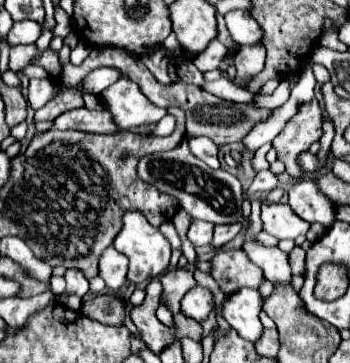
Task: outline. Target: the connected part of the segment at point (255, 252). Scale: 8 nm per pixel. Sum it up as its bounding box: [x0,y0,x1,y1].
[243,203,291,285]

